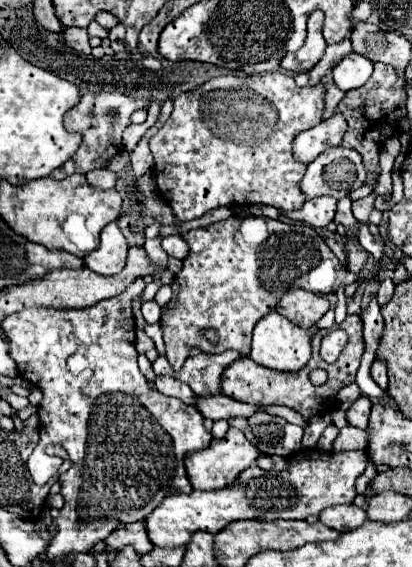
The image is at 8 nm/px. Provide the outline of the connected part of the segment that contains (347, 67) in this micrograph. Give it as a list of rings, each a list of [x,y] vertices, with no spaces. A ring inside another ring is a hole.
[[[350,53],[334,67],[334,83],[342,91],[362,87],[372,75],[372,61],[364,55]]]

